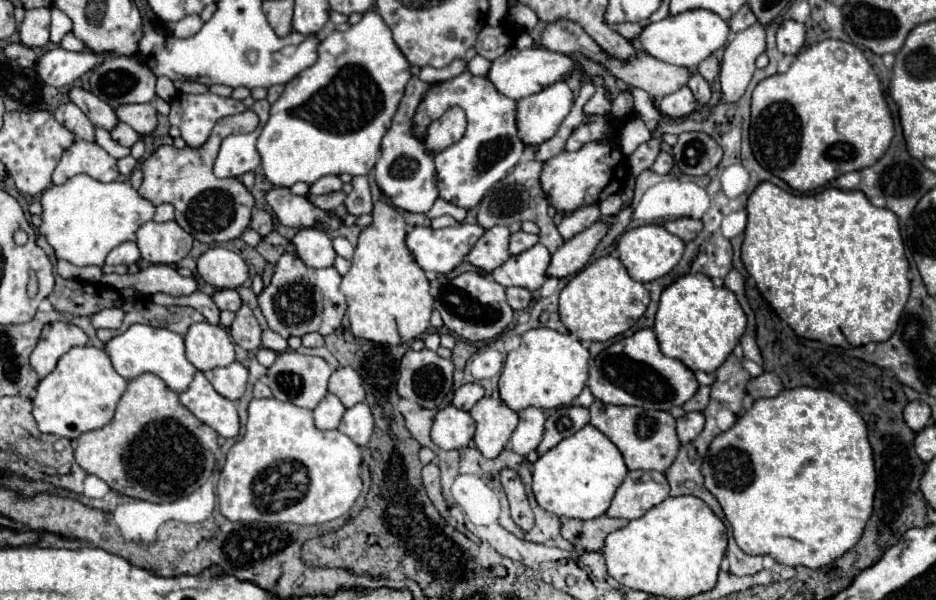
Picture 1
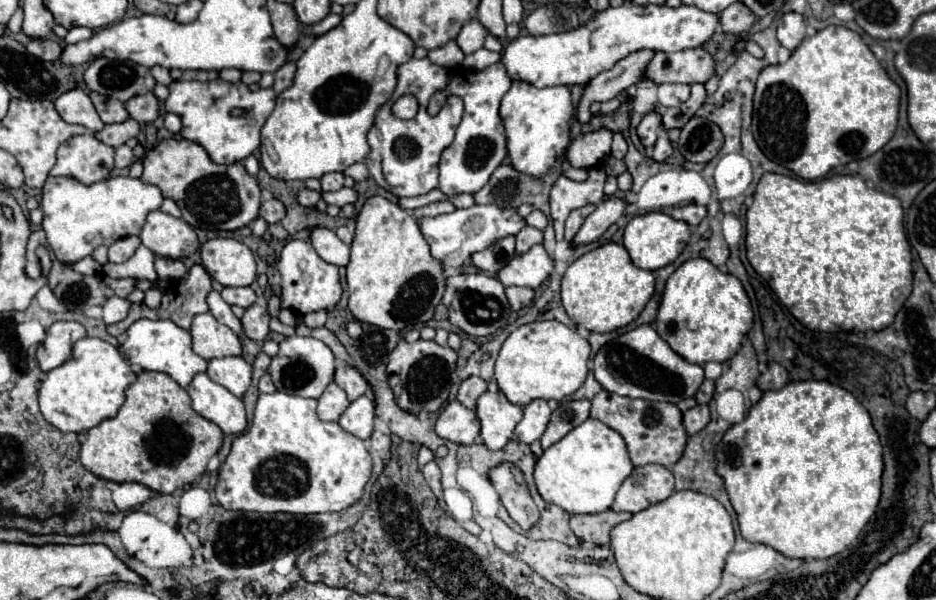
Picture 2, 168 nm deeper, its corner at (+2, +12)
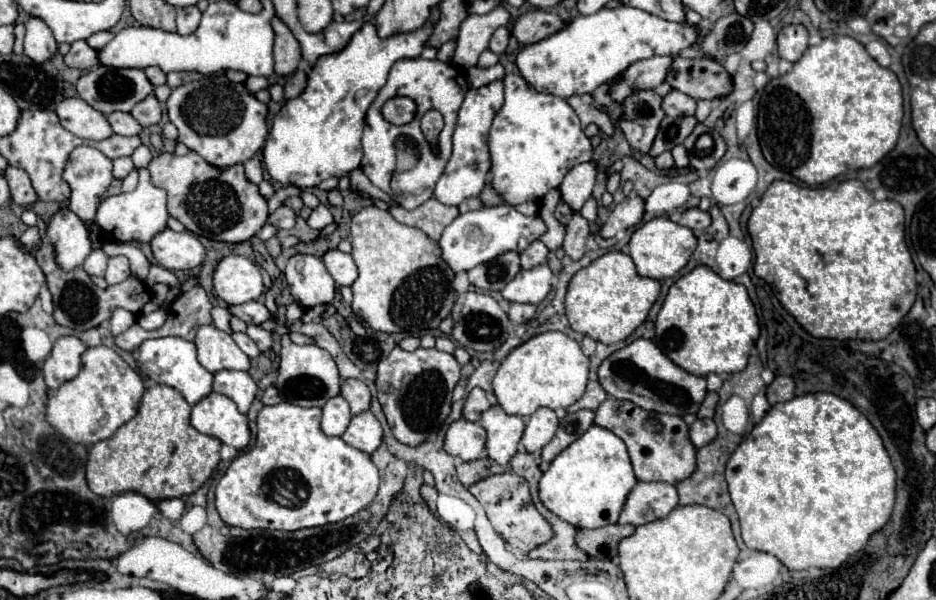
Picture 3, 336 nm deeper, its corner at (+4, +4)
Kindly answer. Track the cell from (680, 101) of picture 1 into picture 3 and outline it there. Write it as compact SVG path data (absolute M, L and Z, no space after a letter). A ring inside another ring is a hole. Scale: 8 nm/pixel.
M672 90L668 96L664 96L662 108L668 116L692 116L696 112L696 100L678 90Z

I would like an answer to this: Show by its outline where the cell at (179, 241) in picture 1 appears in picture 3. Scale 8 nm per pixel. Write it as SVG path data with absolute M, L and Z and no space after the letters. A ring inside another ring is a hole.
M164 230L152 242L154 258L160 266L176 272L176 270L194 270L206 258L206 248L200 244L196 236L190 232L174 232Z

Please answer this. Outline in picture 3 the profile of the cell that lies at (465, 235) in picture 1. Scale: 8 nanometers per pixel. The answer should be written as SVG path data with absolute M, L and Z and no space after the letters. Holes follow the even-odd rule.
M484 206L474 212L460 214L442 234L440 248L442 258L454 270L470 270L478 264L484 264L504 252L526 250L534 240L538 240L546 232L546 224L540 216L524 216L514 206Z

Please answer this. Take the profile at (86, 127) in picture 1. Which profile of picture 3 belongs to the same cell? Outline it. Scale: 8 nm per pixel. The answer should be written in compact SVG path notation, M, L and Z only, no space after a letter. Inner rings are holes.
M66 98L56 106L56 114L60 124L76 134L78 138L86 140L104 140L110 138L114 132L104 114L88 106L82 98Z

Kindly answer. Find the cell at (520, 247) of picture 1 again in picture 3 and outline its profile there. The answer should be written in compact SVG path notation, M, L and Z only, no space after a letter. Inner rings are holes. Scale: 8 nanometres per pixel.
M536 240L530 248L526 248L526 250L520 254L522 268L528 270L528 268L534 268L534 266L546 264L546 256L548 256L548 248L546 248L540 240Z

